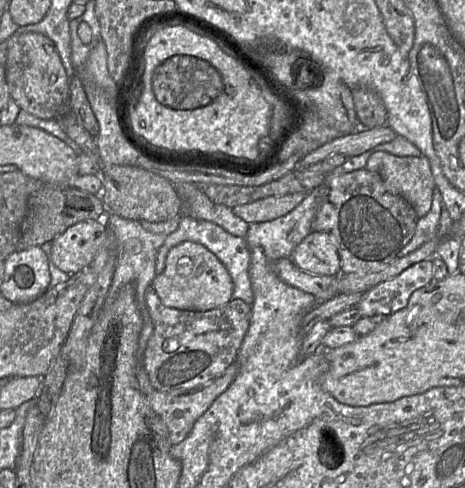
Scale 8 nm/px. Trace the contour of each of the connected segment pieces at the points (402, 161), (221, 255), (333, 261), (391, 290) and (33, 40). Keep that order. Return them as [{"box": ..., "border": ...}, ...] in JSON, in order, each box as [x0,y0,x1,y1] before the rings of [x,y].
[{"box":[365,152,435,218],"border":[[[375,152],[369,157],[365,169],[379,174],[390,191],[405,198],[418,218],[429,212],[435,182],[426,157],[399,157]]]},{"box":[156,215,254,305],"border":[[[182,215],[177,229],[166,236],[163,245],[158,251],[156,273],[163,270],[165,259],[169,251],[174,246],[185,241],[199,243],[211,251],[221,261],[231,276],[233,283],[232,298],[241,299],[246,304],[252,305],[254,295],[249,277],[250,250],[245,238],[232,235],[213,222],[196,219],[190,215]]]},{"box":[290,231,341,275],"border":[[[311,231],[290,256],[300,269],[316,275],[341,274],[340,257],[334,239],[326,232]]]},{"box":[354,259,433,317],"border":[[[432,259],[413,264],[398,276],[379,283],[354,306],[362,317],[389,316],[406,307],[412,293],[433,280]]]},{"box":[4,33,70,119],"border":[[[14,33],[7,39],[7,54],[4,64],[6,82],[10,97],[25,112],[41,119],[56,119],[69,112],[70,76],[63,67],[54,42],[41,33]]]}]

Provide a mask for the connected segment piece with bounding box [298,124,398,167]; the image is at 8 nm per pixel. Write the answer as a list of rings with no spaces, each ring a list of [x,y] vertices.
[[[388,124],[370,129],[360,128],[310,152],[301,159],[298,167],[308,167],[336,154],[347,158],[358,156],[380,144],[391,142],[396,137],[398,137],[397,133]]]

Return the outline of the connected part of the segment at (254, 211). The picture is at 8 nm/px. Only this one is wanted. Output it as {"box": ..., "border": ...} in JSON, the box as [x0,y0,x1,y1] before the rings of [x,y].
{"box":[233,193,308,224],"border":[[[308,193],[270,196],[254,202],[235,206],[233,213],[248,224],[266,222],[282,217],[297,207]]]}

